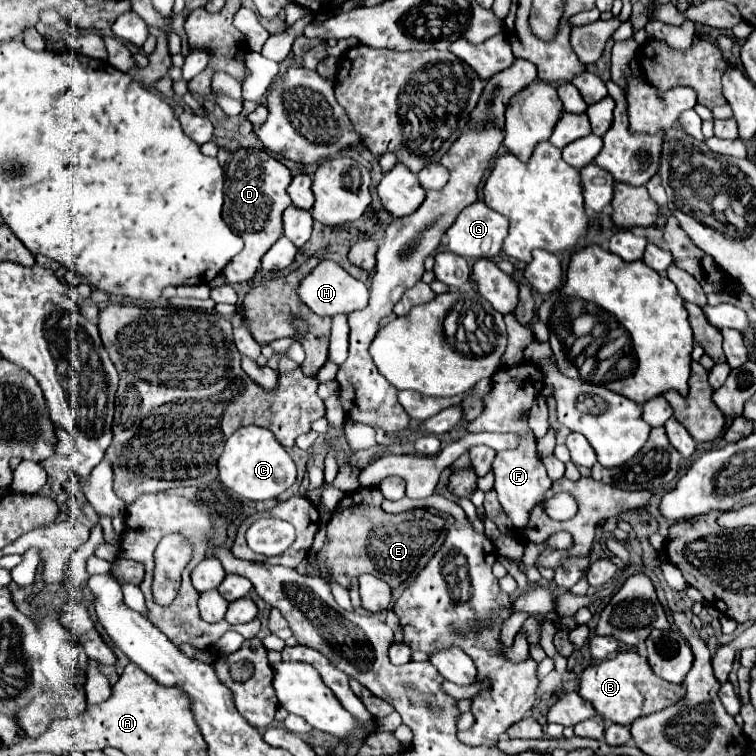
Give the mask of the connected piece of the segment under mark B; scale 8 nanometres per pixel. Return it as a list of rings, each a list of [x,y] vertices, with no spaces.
[[[621,651],[615,657],[589,665],[579,673],[579,695],[591,701],[605,721],[613,721],[617,725],[631,725],[637,717],[663,711],[683,699],[683,693],[683,685],[673,685],[657,677],[647,659],[635,651]]]

